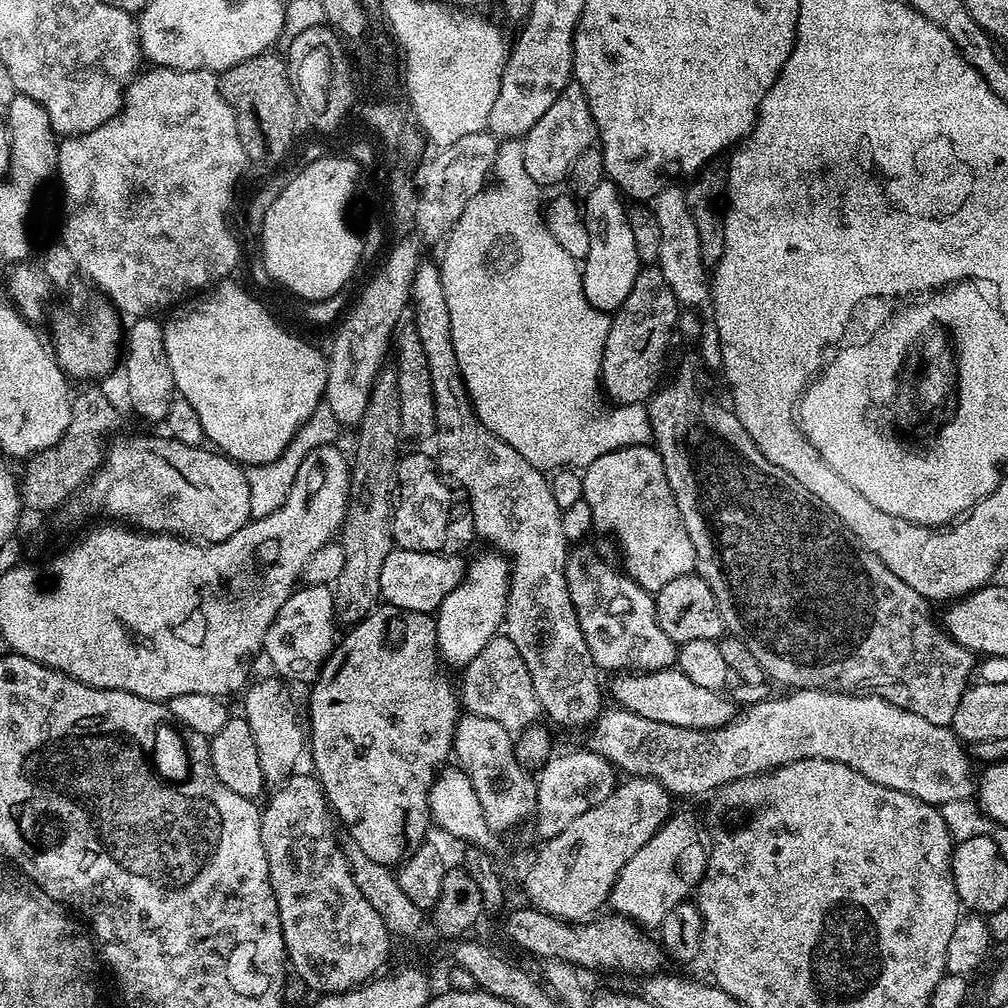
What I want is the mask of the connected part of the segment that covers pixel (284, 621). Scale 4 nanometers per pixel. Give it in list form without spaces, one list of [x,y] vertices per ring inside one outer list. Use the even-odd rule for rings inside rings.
[[[304,584],[291,592],[286,602],[282,602],[282,610],[278,610],[274,622],[266,630],[262,652],[263,655],[268,655],[268,660],[276,671],[273,673],[277,677],[288,682],[311,682],[321,675],[337,636],[338,625],[332,588],[326,584]]]

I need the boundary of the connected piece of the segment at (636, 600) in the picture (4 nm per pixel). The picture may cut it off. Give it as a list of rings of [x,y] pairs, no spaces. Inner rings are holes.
[[[580,542],[575,545],[568,553],[566,562],[566,586],[570,590],[570,602],[574,602],[574,614],[578,614],[578,626],[582,626],[582,638],[586,638],[586,646],[590,650],[592,660],[596,663],[597,669],[608,671],[608,674],[619,674],[621,672],[657,672],[663,668],[673,667],[677,663],[678,645],[670,638],[666,638],[666,630],[658,626],[656,617],[656,602],[653,593],[646,591],[638,582],[634,582],[618,563],[618,552],[611,543],[608,544],[588,544]]]

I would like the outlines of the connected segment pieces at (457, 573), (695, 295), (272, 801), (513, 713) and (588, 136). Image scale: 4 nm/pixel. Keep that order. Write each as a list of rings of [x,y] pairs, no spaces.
[[[393,547],[390,554],[386,554],[386,562],[382,562],[382,578],[380,579],[380,594],[385,604],[392,604],[402,610],[414,610],[415,612],[435,613],[441,602],[462,582],[466,567],[465,557],[460,554],[445,554],[442,552],[415,552],[405,548]]]
[[[661,187],[656,197],[650,201],[654,218],[658,220],[659,233],[662,240],[659,243],[656,264],[662,278],[674,290],[676,303],[688,310],[695,310],[703,321],[698,345],[700,345],[700,360],[708,368],[723,369],[722,340],[718,334],[718,326],[712,319],[712,289],[710,287],[710,272],[702,262],[698,229],[694,226],[694,218],[690,218],[688,203],[684,197],[685,189]]]
[[[293,774],[288,779],[275,785],[271,789],[272,797],[265,804],[262,804],[260,813],[260,829],[262,830],[262,846],[266,850],[266,862],[270,866],[270,882],[274,890],[274,898],[278,902],[278,918],[282,926],[282,938],[284,939],[284,954],[287,963],[296,971],[296,976],[308,988],[313,988],[316,994],[329,994],[349,992],[352,989],[359,988],[367,984],[381,971],[380,967],[388,960],[388,951],[392,948],[394,937],[389,932],[386,922],[382,922],[382,918],[378,915],[378,910],[374,910],[374,906],[370,906],[370,902],[366,902],[366,898],[362,895],[362,890],[358,890],[358,886],[354,883],[354,878],[350,874],[350,866],[346,862],[346,858],[342,854],[342,850],[336,841],[337,829],[332,828],[334,825],[334,816],[330,811],[327,796],[320,789],[320,781],[315,775],[300,776],[301,774]]]
[[[498,634],[486,642],[475,658],[463,665],[462,672],[464,677],[458,680],[458,695],[461,705],[469,713],[490,718],[511,734],[519,734],[537,723],[536,715],[539,717],[542,709],[530,682],[530,670],[526,670],[518,646],[514,646],[508,636]]]
[[[574,82],[554,98],[554,106],[530,126],[530,130],[522,137],[522,162],[526,166],[526,174],[534,178],[541,186],[556,184],[565,179],[572,170],[572,164],[585,150],[593,147],[598,133],[596,123],[590,114],[590,106],[586,102],[586,94]]]

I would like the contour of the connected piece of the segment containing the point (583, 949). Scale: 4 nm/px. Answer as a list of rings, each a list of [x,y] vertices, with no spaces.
[[[534,906],[527,907],[512,911],[506,920],[504,930],[516,945],[532,954],[534,958],[554,957],[562,959],[563,962],[572,963],[581,970],[605,968],[608,972],[629,972],[632,976],[640,976],[639,978],[647,978],[663,969],[660,968],[663,966],[664,960],[666,961],[666,953],[663,947],[653,937],[652,941],[647,936],[649,933],[636,921],[629,920],[627,916],[617,914],[609,914],[610,916],[597,915],[587,922],[569,922],[542,912]]]

